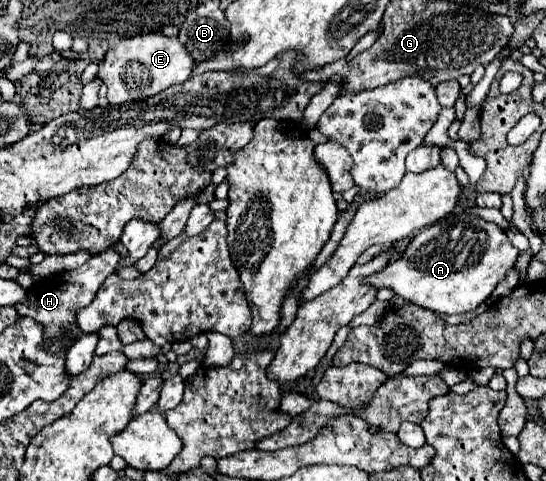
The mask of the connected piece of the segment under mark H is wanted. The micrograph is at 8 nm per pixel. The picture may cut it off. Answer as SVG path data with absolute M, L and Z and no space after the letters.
M110 247L108 251L100 253L100 255L94 255L92 259L88 259L84 265L80 265L78 269L72 269L72 271L64 271L64 273L58 273L58 275L52 275L52 277L46 277L46 279L40 279L36 281L34 287L28 289L28 301L24 303L18 303L16 309L18 313L24 317L32 317L36 319L38 323L44 325L46 329L46 337L48 339L54 339L54 351L62 349L62 347L70 347L70 343L58 343L60 335L64 329L68 329L72 333L72 339L78 339L78 335L82 333L76 323L74 323L74 315L76 315L76 309L82 309L86 305L90 305L100 289L100 285L104 283L104 279L108 275L112 275L116 271L120 263L120 253Z

